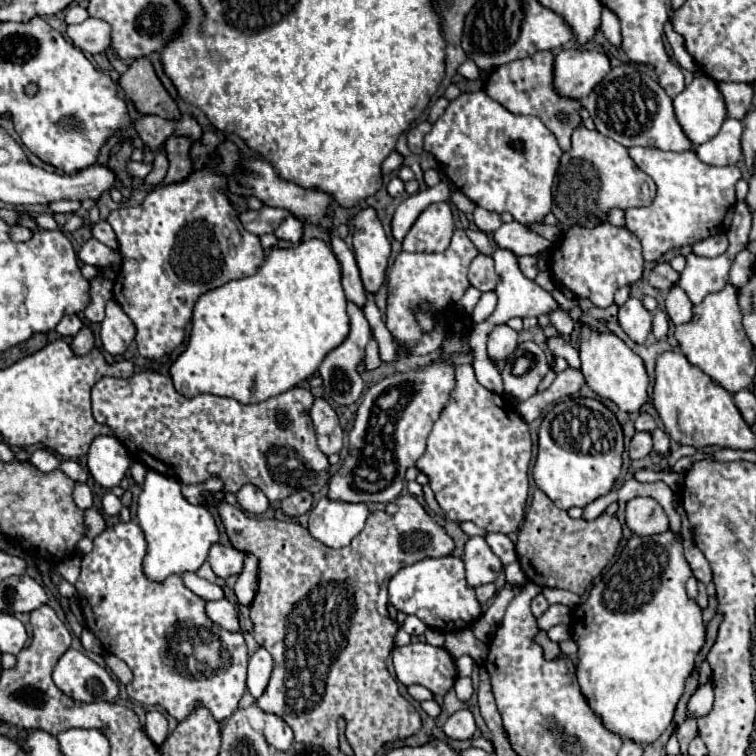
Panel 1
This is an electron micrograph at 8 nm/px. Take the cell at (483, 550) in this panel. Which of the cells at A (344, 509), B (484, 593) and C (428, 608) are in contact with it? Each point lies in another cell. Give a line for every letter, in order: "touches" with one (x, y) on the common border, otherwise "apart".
A: apart
B: touches (484, 583)
C: touches (465, 575)

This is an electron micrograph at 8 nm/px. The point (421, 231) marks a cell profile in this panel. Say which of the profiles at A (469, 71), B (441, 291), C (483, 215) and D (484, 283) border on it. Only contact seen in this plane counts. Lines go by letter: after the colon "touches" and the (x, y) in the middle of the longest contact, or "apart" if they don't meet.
A: apart
B: touches (432, 252)
C: apart
D: apart

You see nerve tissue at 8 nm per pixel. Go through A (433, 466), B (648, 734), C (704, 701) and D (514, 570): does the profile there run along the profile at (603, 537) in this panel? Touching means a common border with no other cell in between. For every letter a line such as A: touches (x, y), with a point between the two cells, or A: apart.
A: touches (524, 512)
B: touches (598, 576)
C: apart
D: touches (521, 568)

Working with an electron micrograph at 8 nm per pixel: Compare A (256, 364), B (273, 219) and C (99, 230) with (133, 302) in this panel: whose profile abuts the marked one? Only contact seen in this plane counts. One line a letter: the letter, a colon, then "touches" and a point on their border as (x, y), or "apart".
A: touches (221, 285)
B: touches (245, 228)
C: touches (113, 231)

